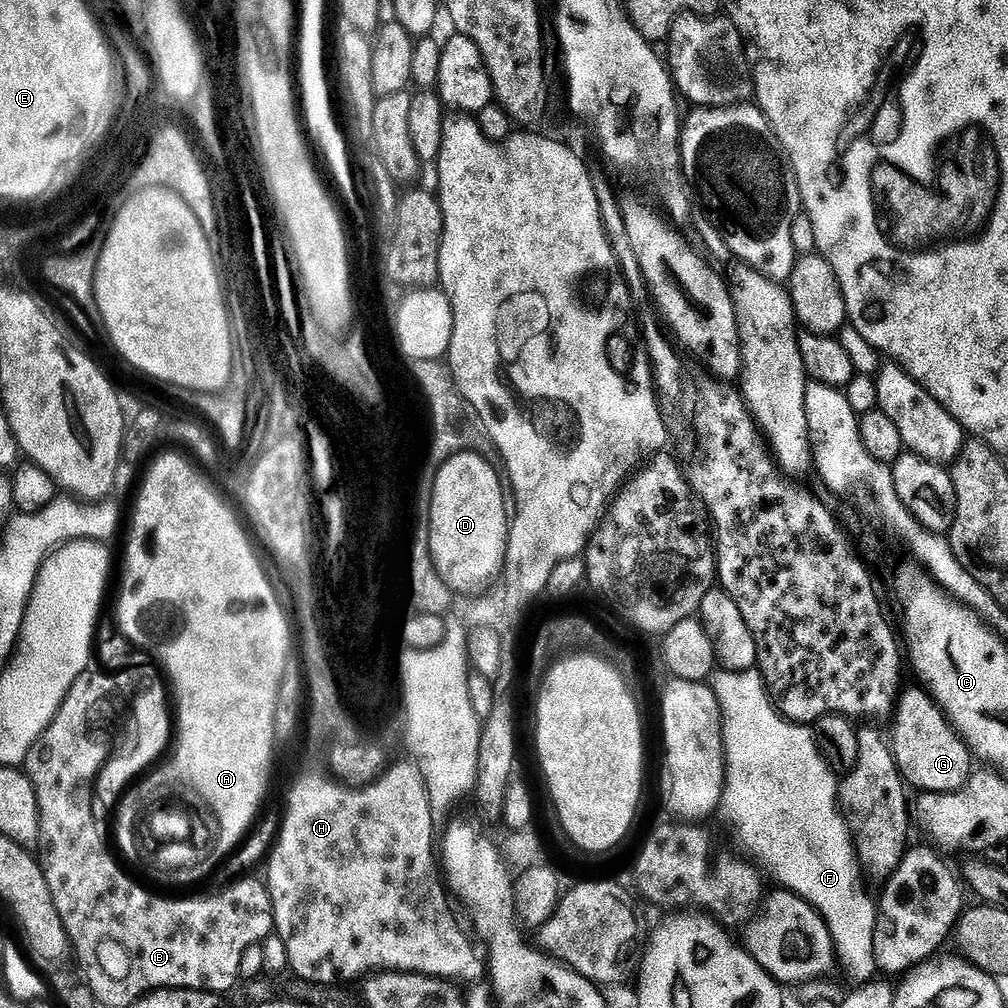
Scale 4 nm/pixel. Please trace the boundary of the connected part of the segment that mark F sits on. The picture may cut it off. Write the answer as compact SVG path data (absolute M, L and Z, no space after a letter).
M720 670L711 677L710 687L716 701L720 703L724 721L722 812L728 815L729 822L736 827L736 836L741 846L749 852L747 855L761 869L769 868L776 875L777 885L787 888L789 892L798 893L820 913L832 935L839 967L844 967L849 978L856 980L852 982L873 979L878 972L874 958L874 926L878 904L874 896L860 888L862 861L854 833L838 799L838 776L832 773L833 765L829 757L822 751L811 727L788 720L776 709L768 685L759 671Z

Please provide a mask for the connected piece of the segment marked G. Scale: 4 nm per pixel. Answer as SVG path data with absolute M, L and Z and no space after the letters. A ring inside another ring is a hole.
M905 687L896 697L892 738L890 747L892 757L905 785L912 784L921 793L956 792L974 771L974 757L971 748L964 743L948 717L923 687ZM896 720L896 721L895 721Z

